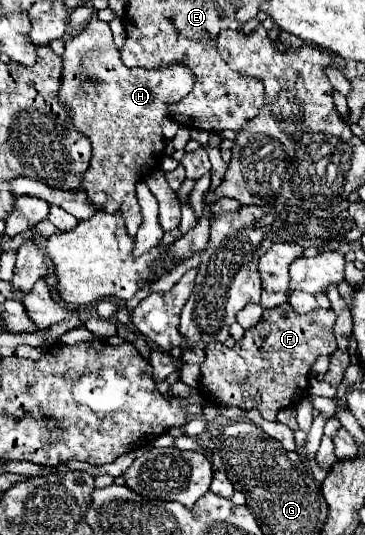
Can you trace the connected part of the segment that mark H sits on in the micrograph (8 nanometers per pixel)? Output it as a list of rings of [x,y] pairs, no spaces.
[[[93,17],[87,27],[73,37],[71,41],[65,43],[65,53],[63,53],[63,77],[61,77],[61,89],[59,89],[59,99],[63,105],[71,109],[71,121],[77,131],[89,137],[93,145],[93,159],[91,167],[83,177],[83,189],[87,191],[87,197],[91,203],[99,205],[107,213],[123,213],[127,229],[139,229],[143,217],[141,217],[141,207],[135,197],[135,185],[143,181],[147,175],[151,175],[165,151],[165,139],[161,133],[161,123],[167,115],[167,107],[179,99],[183,99],[195,83],[195,75],[187,65],[175,63],[169,67],[163,67],[159,71],[149,71],[149,69],[129,69],[123,65],[121,55],[113,43],[113,35],[109,29],[109,23]]]

